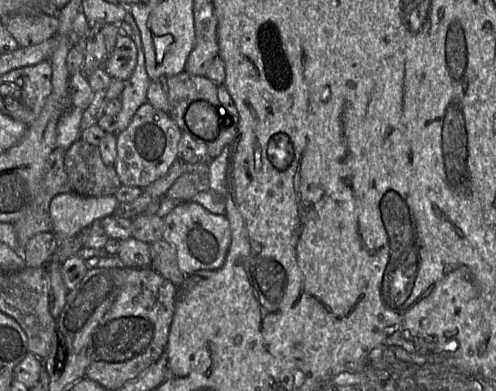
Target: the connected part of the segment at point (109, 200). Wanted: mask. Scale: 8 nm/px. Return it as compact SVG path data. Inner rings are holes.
M58 194L51 200L49 208L52 232L60 239L69 239L81 229L113 215L118 203L114 195Z

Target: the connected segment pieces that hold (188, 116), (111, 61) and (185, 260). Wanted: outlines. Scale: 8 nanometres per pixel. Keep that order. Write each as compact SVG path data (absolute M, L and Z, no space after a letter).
M204 100L192 102L185 113L185 123L191 133L203 140L214 140L219 132L219 115Z
M120 32L116 37L115 47L107 57L103 68L111 78L127 81L132 75L137 62L137 49L134 40Z
M183 202L163 217L162 239L176 250L179 270L190 275L199 270L216 270L225 261L231 243L230 224L225 215L215 215L202 205Z

